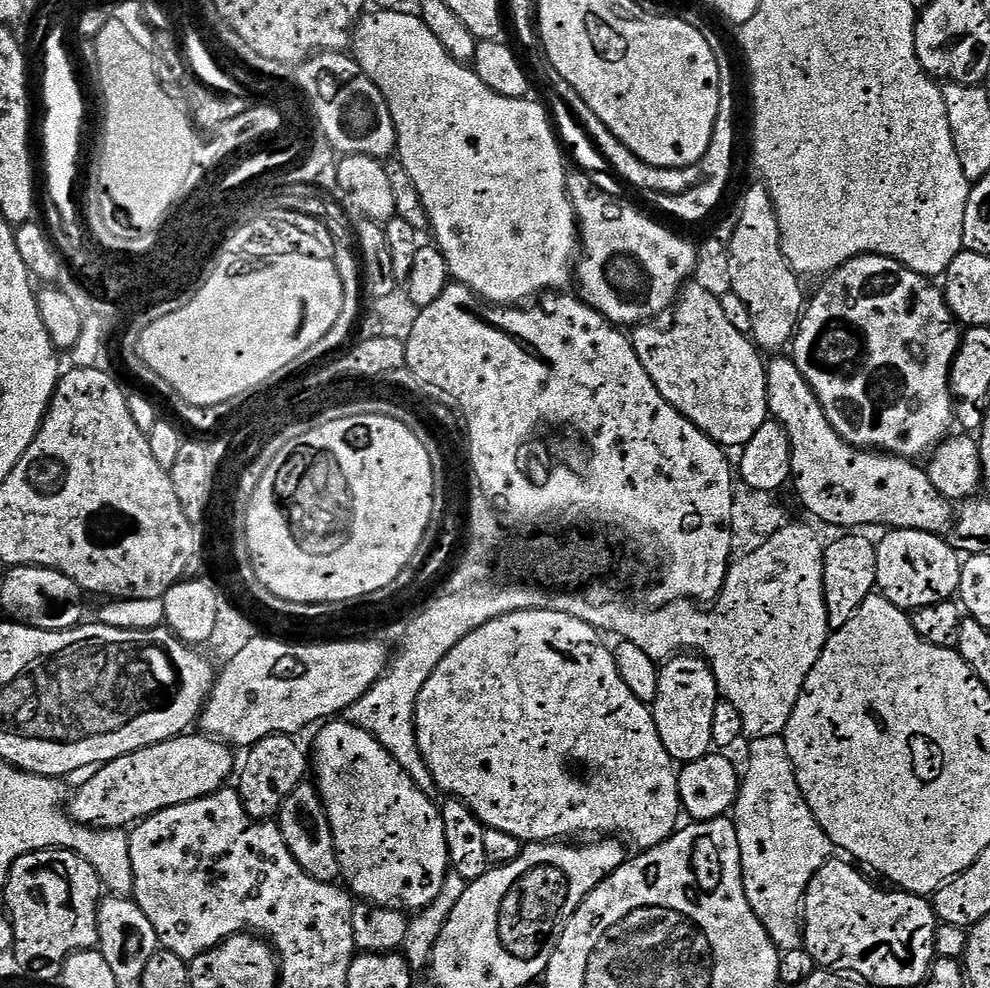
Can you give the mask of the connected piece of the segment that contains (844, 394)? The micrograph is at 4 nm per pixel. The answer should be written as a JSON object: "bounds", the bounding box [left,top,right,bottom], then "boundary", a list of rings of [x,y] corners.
{"bounds":[790,254,962,458],"boundary":[[[865,254],[856,256],[853,260],[845,260],[839,268],[827,273],[824,285],[816,292],[816,297],[807,301],[801,315],[799,325],[791,341],[790,359],[796,364],[802,374],[802,378],[817,396],[830,426],[845,443],[863,450],[883,450],[888,454],[898,457],[918,458],[925,452],[931,453],[937,442],[943,441],[949,435],[948,420],[953,419],[952,393],[948,390],[948,374],[952,369],[952,362],[956,357],[956,351],[960,345],[962,328],[954,319],[948,303],[944,300],[944,293],[939,287],[936,288],[931,279],[919,276],[914,270],[910,270],[904,264],[899,264],[888,256],[873,256]]]}

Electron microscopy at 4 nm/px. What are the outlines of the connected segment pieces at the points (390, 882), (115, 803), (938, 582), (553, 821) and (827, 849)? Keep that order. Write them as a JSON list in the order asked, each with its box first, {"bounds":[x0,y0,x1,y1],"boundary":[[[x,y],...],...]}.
[{"bounds":[316,722,450,908],"boundary":[[[336,722],[325,723],[316,736],[316,784],[332,827],[343,883],[353,897],[375,906],[428,908],[438,898],[450,873],[449,833],[444,832],[446,821],[441,809],[436,809],[430,796],[416,788],[415,782],[372,733],[347,722],[332,723]]]},{"bounds":[70,734,232,830],"boundary":[[[204,734],[192,735],[174,736],[99,765],[77,792],[75,789],[70,800],[72,819],[96,830],[124,830],[163,808],[173,808],[220,791],[225,787],[227,780],[224,779],[232,772],[229,745]]]},{"bounds":[876,528,962,608],"boundary":[[[910,528],[888,530],[876,544],[876,557],[876,587],[888,601],[900,608],[925,608],[951,600],[959,593],[962,560],[943,535]]]},{"bounds":[415,608,682,850],"boundary":[[[535,608],[529,612],[511,612],[509,616],[503,616],[497,620],[486,622],[486,626],[482,626],[478,630],[474,630],[466,638],[462,638],[452,649],[446,653],[441,662],[432,673],[429,674],[428,680],[421,688],[420,696],[415,703],[415,730],[417,746],[420,747],[421,757],[425,760],[426,766],[429,768],[430,774],[433,776],[435,787],[441,792],[449,792],[452,796],[461,796],[463,803],[469,812],[476,817],[477,821],[484,828],[493,828],[500,830],[506,834],[510,834],[514,838],[518,838],[522,842],[560,842],[565,838],[576,838],[579,832],[600,832],[596,834],[620,834],[616,832],[625,832],[634,843],[637,849],[647,850],[658,846],[662,842],[666,842],[677,831],[678,825],[681,823],[682,805],[680,803],[680,777],[678,775],[677,765],[672,759],[672,755],[666,750],[666,746],[662,746],[662,738],[658,734],[658,726],[652,717],[652,709],[647,704],[638,702],[638,698],[634,698],[634,694],[630,694],[630,690],[626,687],[626,682],[622,682],[622,674],[618,674],[618,666],[616,658],[611,647],[600,641],[601,633],[595,628],[591,628],[586,622],[582,622],[573,616],[567,616],[561,612],[551,612],[549,608]]]},{"bounds":[734,735,834,953],"boundary":[[[783,735],[758,736],[749,744],[752,745],[748,748],[748,769],[743,769],[740,794],[734,805],[734,823],[742,858],[742,878],[746,898],[754,914],[760,919],[762,926],[768,931],[768,937],[775,942],[781,953],[786,953],[801,947],[804,893],[808,890],[808,883],[820,871],[820,867],[829,863],[834,845],[828,835],[820,829],[815,814],[804,801]]]}]

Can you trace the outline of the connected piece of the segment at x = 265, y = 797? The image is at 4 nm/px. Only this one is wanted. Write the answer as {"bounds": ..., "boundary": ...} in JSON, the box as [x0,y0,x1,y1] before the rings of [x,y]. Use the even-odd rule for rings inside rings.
{"bounds":[238,735,304,822],"boundary":[[[273,735],[253,744],[247,753],[248,761],[240,772],[238,791],[246,814],[257,822],[268,822],[279,817],[284,803],[293,795],[304,772],[304,760],[296,749],[291,735]]]}

